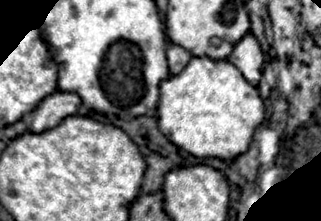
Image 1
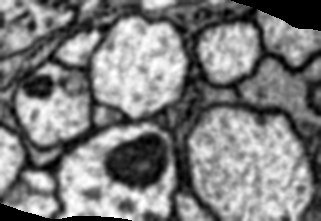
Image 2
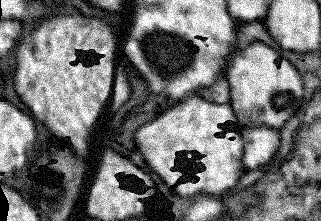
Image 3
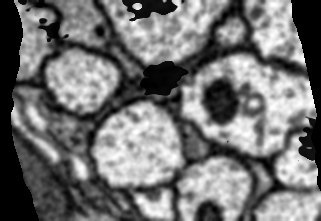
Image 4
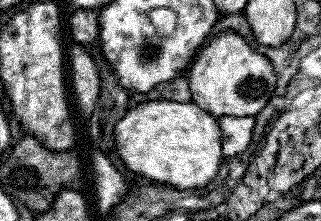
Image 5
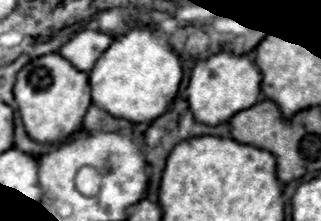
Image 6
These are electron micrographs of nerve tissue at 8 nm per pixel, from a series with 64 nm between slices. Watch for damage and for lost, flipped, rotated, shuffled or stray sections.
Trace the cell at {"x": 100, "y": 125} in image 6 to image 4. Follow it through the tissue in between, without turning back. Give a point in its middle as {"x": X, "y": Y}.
{"x": 196, "y": 149}

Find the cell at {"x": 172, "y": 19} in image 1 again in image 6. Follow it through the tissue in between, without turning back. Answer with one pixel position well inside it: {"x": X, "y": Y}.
{"x": 52, "y": 97}

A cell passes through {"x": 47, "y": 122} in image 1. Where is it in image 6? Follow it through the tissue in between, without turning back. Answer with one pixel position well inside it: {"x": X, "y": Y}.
{"x": 143, "y": 217}

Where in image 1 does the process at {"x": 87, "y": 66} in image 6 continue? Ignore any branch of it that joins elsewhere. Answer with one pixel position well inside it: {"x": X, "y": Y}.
{"x": 248, "y": 57}

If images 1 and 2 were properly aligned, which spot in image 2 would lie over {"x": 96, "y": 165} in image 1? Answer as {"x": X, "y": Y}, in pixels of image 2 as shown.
{"x": 229, "y": 152}

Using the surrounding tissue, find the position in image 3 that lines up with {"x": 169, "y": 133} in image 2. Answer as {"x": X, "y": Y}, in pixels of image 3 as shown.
{"x": 152, "y": 93}

